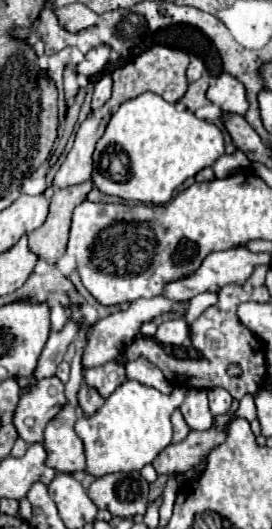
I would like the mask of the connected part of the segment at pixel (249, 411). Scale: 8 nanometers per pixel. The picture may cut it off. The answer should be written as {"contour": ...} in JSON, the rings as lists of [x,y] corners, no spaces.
{"contour":[[[246,394],[240,400],[240,408],[236,410],[234,418],[246,418],[248,422],[252,422],[256,418],[256,406],[254,406],[254,396],[252,394]]]}

